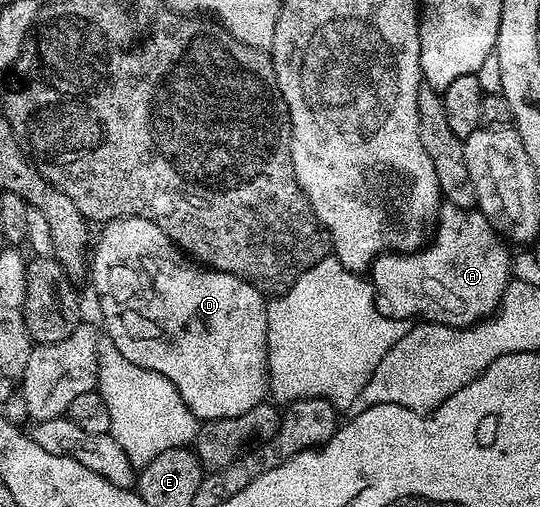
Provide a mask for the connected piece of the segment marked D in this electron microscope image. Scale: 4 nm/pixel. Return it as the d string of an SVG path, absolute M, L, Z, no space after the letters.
M122 216L116 220L106 221L102 228L103 233L100 234L99 241L96 244L94 241L93 244L93 255L89 260L89 280L95 283L95 292L99 295L99 312L103 315L104 326L107 327L104 328L105 335L115 343L117 350L121 350L121 354L125 354L125 358L129 358L129 362L169 378L169 382L173 382L173 386L177 386L177 394L181 394L185 406L189 406L191 413L199 417L200 421L233 418L237 414L245 414L245 410L253 410L253 406L264 403L269 392L267 379L268 301L265 299L264 293L258 292L252 284L233 274L208 270L206 267L200 266L194 259L184 255L180 248L164 234L161 226L157 226L145 218Z

